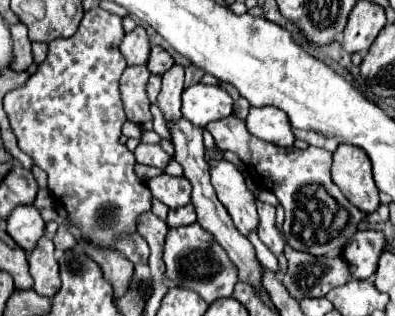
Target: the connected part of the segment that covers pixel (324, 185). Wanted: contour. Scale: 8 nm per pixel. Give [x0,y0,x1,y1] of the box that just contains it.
[205,116,363,256]

